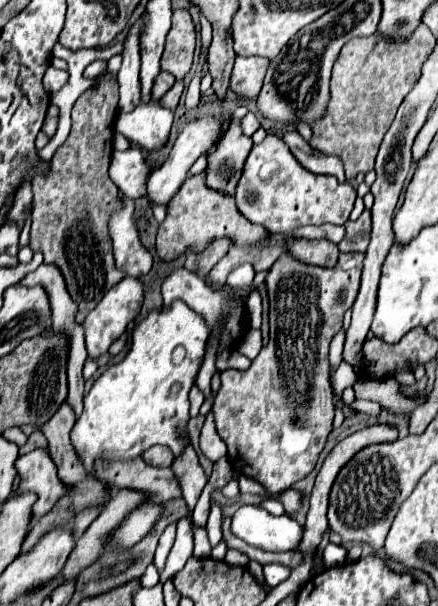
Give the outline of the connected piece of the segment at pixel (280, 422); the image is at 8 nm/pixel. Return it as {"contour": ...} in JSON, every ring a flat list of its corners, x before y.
{"contour":[[282,254,266,276,266,290,270,302,270,340,252,360,246,372,222,372,222,386,214,400,216,432,228,446,228,462,234,472,260,482,270,494,278,494,302,480,316,466,316,460,326,444,334,422,334,400,328,380,328,346,332,336,342,328,342,316,352,308,362,274,364,254,340,254,334,268,316,268,302,264,294,256]]}

